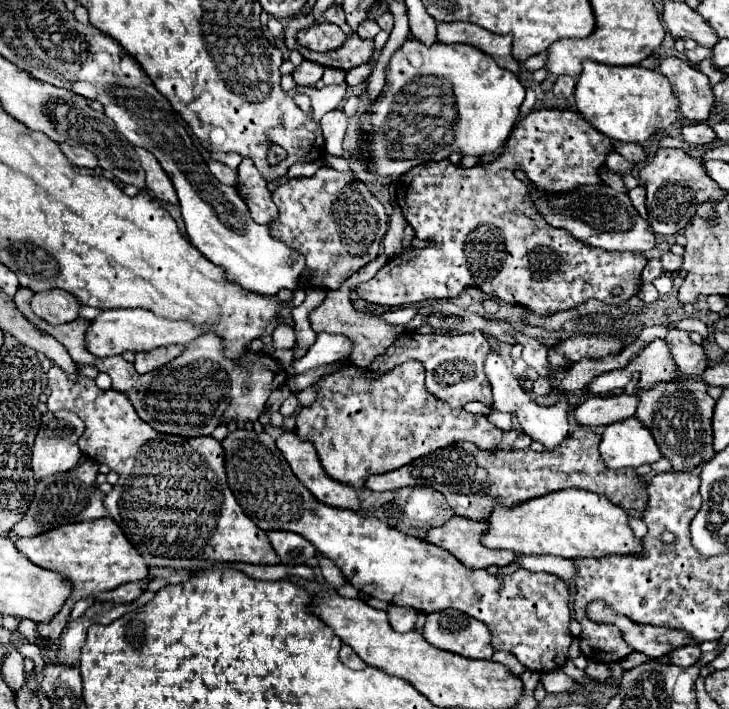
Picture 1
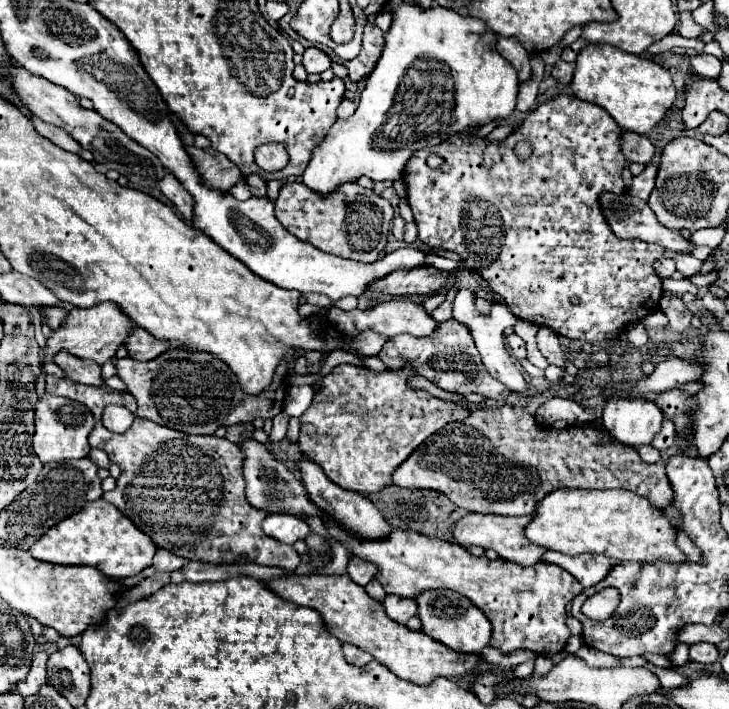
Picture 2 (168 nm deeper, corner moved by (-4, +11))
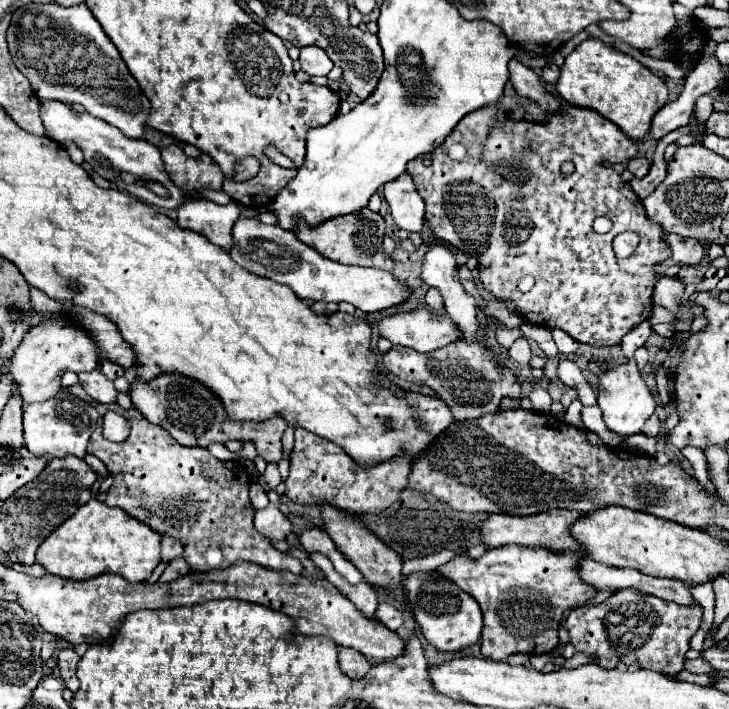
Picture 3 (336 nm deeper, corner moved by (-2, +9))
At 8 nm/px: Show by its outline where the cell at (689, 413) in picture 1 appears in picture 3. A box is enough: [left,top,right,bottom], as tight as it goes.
[653,277,685,317]

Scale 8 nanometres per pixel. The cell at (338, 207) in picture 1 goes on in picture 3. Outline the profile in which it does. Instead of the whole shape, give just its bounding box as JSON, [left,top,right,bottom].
[295,207,393,269]

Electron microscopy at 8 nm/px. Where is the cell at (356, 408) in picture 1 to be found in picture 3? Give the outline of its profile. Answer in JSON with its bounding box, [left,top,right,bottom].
[285,427,411,515]

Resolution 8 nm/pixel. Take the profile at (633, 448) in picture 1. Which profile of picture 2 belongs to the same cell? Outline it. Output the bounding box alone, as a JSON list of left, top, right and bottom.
[601,397,661,445]

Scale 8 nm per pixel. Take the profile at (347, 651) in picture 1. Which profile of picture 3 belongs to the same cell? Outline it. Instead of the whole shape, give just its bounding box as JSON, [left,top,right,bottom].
[339,647,371,679]

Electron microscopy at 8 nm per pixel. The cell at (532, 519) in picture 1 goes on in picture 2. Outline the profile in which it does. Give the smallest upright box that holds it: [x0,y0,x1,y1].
[525,489,687,565]

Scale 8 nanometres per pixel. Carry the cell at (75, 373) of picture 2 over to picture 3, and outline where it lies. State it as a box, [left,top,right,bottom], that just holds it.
[79,369,117,403]

